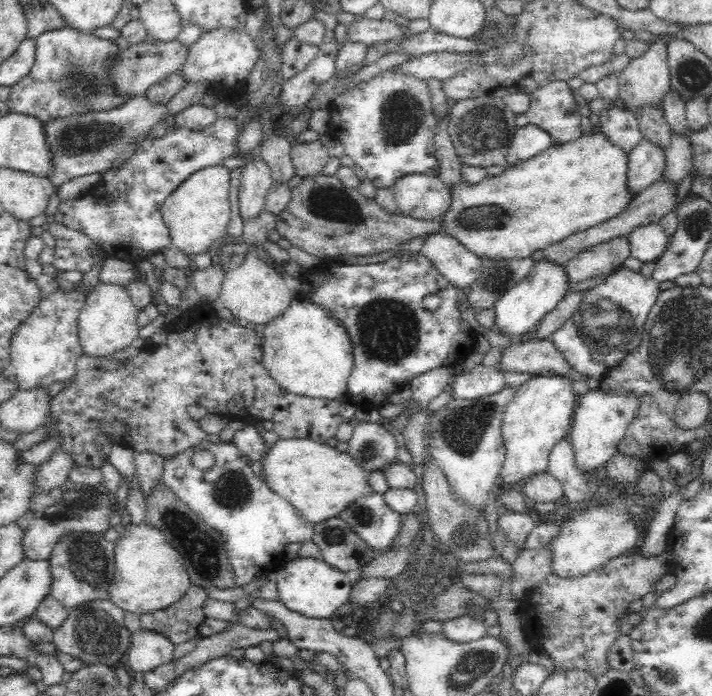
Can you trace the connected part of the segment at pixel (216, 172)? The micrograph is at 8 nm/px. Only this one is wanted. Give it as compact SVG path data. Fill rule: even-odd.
M224 165L208 166L193 172L162 204L161 215L169 228L171 245L186 255L208 253L230 222L230 169Z

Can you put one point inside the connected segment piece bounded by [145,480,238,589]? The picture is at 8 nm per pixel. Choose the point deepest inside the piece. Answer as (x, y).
(202, 551)

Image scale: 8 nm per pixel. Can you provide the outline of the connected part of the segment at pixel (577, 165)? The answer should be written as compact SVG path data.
M592 127L591 135L582 133L580 138L572 142L552 144L529 159L507 165L499 176L486 175L477 184L457 182L450 188L450 208L439 216L442 232L453 236L479 258L506 260L532 257L534 252L544 251L550 244L600 224L626 208L638 194L626 186L627 154L619 146L614 146L601 130L598 132Z

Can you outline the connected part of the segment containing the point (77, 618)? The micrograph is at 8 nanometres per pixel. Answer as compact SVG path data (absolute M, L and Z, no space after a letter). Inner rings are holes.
M94 599L67 609L68 616L53 630L52 642L58 651L84 661L86 665L108 666L112 669L130 646L130 632L124 624L124 613L108 599Z

